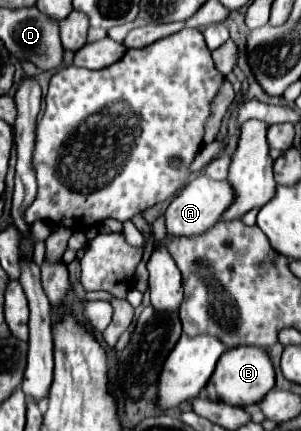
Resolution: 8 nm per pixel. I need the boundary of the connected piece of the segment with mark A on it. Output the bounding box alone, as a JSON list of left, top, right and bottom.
[164,174,232,240]

